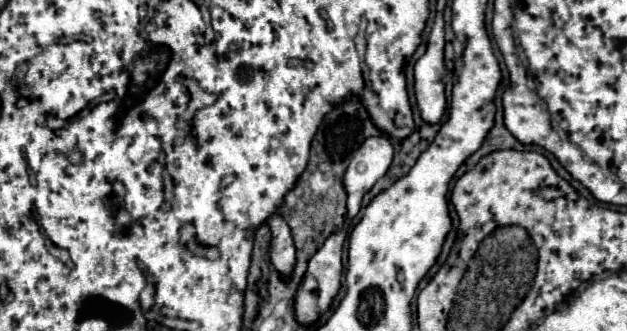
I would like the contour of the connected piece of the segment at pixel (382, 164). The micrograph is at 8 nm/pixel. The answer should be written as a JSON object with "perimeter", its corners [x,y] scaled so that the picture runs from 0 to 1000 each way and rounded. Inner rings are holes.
{"perimeter":[[[616,411],[589,414],[565,456],[547,538],[553,580],[555,668],[561,665],[561,650],[566,656],[573,644],[581,586],[622,508],[625,465],[628,447]]]}

